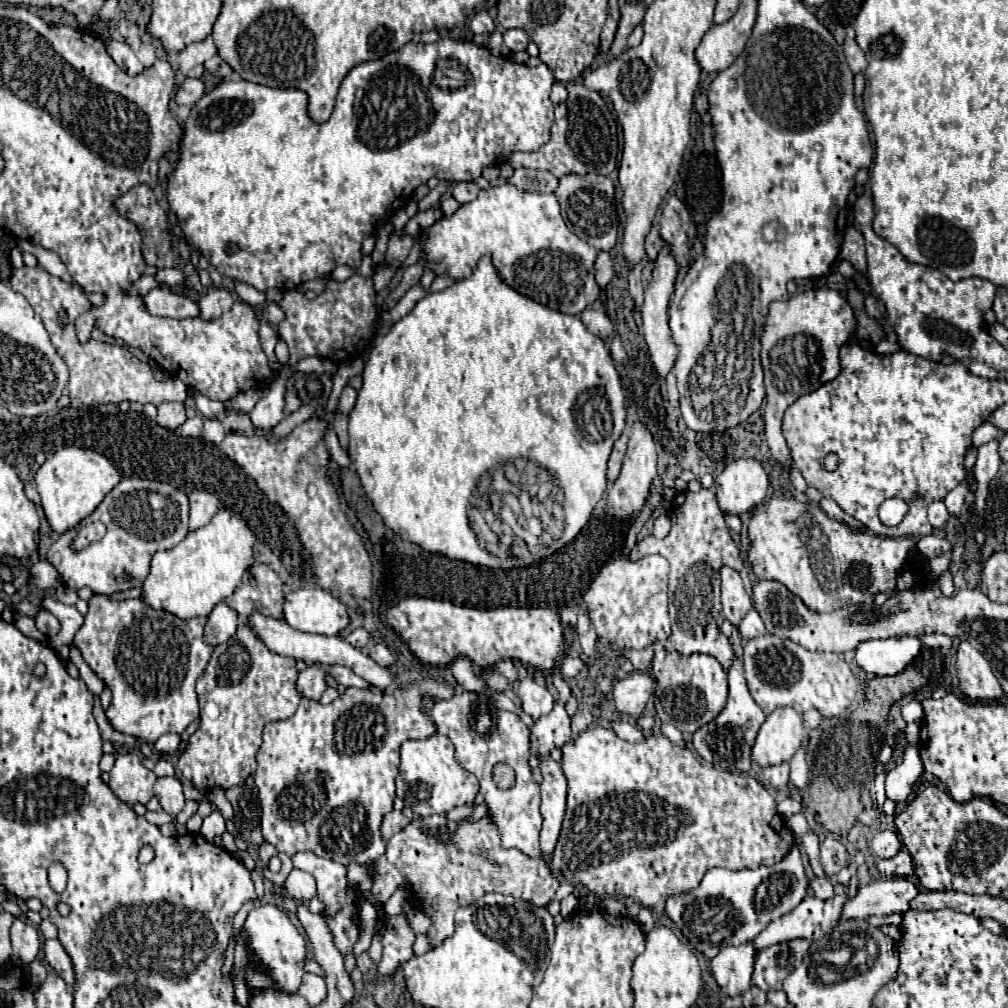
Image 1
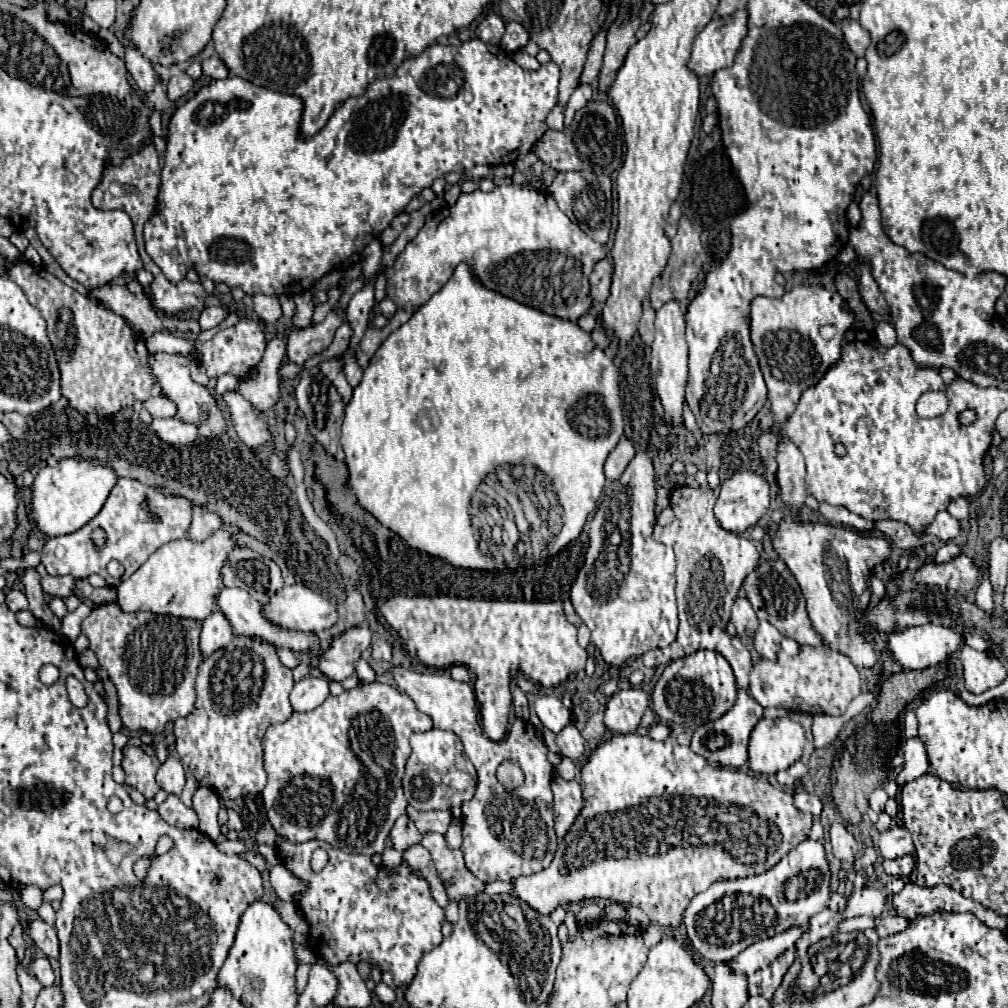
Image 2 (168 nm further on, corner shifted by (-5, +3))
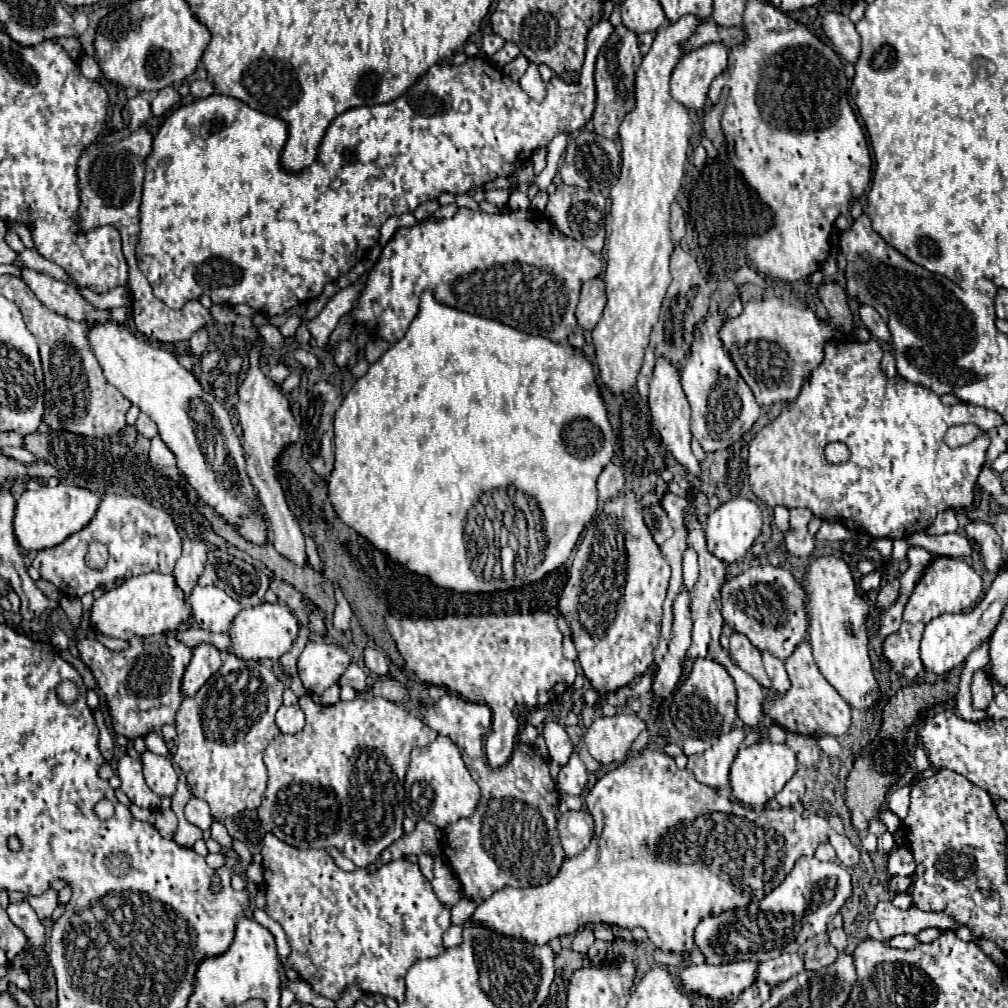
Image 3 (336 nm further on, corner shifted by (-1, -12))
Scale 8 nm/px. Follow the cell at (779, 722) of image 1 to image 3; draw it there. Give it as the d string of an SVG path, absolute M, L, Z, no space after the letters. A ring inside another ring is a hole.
M755 743L751 747L741 749L735 761L731 763L731 775L729 775L731 793L737 801L745 805L763 807L795 775L795 769L797 769L795 753L785 743Z

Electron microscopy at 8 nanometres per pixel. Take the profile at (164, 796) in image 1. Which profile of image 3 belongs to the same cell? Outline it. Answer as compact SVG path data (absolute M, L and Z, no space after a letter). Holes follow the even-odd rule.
M145 751L141 755L141 763L143 763L143 775L147 785L161 797L173 795L175 793L175 785L177 785L177 773L173 769L173 763L169 757L163 755L155 755L151 751Z

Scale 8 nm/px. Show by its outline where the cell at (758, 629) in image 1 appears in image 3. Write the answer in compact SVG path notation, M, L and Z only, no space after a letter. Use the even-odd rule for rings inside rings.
M765 651L765 653L763 653L763 663L765 663L765 671L767 671L767 675L769 675L769 679L771 679L773 687L775 687L775 691L777 691L777 693L787 693L789 687L791 687L791 683L789 683L787 671L785 671L785 667L783 667L783 661L775 659L771 653Z

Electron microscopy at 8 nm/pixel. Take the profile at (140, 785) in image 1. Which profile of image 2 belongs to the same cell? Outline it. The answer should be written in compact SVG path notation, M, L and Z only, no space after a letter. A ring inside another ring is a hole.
M127 748L123 754L123 770L125 770L125 784L139 790L147 800L159 792L155 782L155 774L159 770L157 756L147 756L141 748Z

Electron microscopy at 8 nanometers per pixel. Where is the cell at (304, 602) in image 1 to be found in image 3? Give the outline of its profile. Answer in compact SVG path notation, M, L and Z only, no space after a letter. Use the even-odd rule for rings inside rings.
M263 603L257 607L245 607L231 621L229 653L233 653L239 659L245 659L245 661L263 661L263 659L277 661L283 653L287 653L291 649L291 645L297 637L297 629L299 629L297 617L291 613L291 609L287 605Z

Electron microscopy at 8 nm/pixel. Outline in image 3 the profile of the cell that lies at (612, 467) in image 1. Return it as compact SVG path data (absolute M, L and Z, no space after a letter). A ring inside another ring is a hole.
M609 463L603 473L599 475L597 479L597 493L599 493L599 499L601 501L607 501L607 499L613 499L621 493L625 485L625 477L623 477L623 469Z

